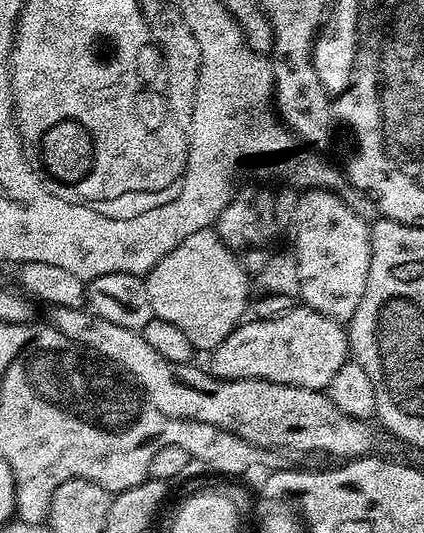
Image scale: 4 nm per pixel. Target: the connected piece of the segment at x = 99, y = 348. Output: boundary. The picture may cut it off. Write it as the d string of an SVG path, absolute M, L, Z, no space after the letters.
M52 306L49 313L51 313L50 325L54 326L57 332L61 332L61 336L117 364L143 389L143 393L151 401L153 408L157 408L157 412L165 416L178 418L187 424L203 422L207 427L216 426L222 430L228 430L241 436L241 440L249 440L263 452L292 450L295 454L328 454L331 458L339 458L335 460L354 460L370 455L372 452L382 451L379 449L383 446L384 435L366 418L345 416L341 408L337 408L337 404L333 404L333 400L328 398L322 390L297 388L289 384L266 382L260 378L238 378L237 380L215 378L204 367L202 370L191 362L168 360L150 346L149 340L145 340L145 336L140 331L121 328L83 306L77 308Z

